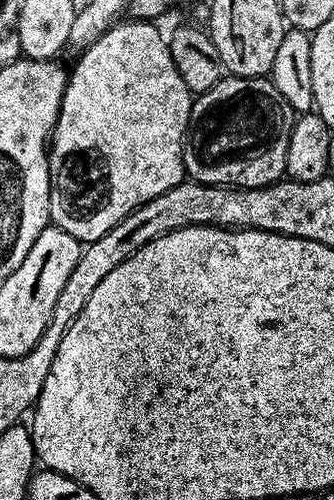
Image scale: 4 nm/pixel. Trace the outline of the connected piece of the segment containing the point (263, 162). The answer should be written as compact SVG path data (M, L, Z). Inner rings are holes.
M223 76L190 104L190 128L182 143L182 162L193 181L213 186L260 188L283 181L288 140L296 113L269 77Z

